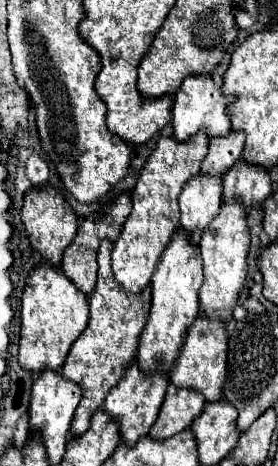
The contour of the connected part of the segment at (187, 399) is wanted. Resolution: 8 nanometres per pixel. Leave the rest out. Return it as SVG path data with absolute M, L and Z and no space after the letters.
M170 383L158 419L150 429L150 437L168 439L190 427L194 417L202 413L204 403L206 399L200 397L200 393L194 393L194 389L182 389Z

